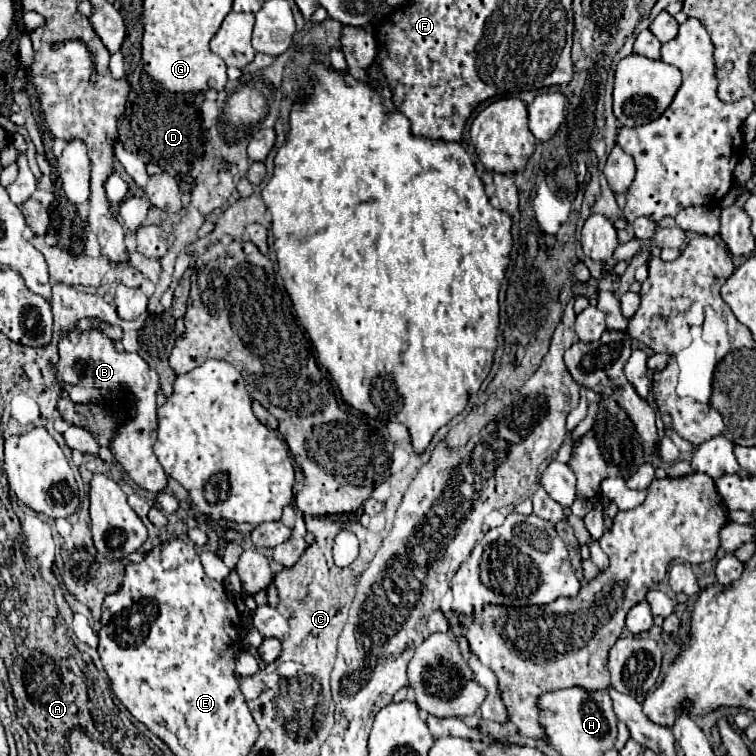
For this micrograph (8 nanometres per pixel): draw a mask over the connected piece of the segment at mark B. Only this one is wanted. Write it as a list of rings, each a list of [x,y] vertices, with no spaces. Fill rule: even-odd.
[[[100,330],[62,332],[58,350],[60,360],[56,364],[56,380],[74,404],[110,406],[134,402],[126,420],[118,424],[110,450],[138,488],[152,494],[162,492],[166,488],[166,474],[152,452],[156,440],[156,392],[160,390],[158,374],[136,352],[118,352],[114,340]]]

